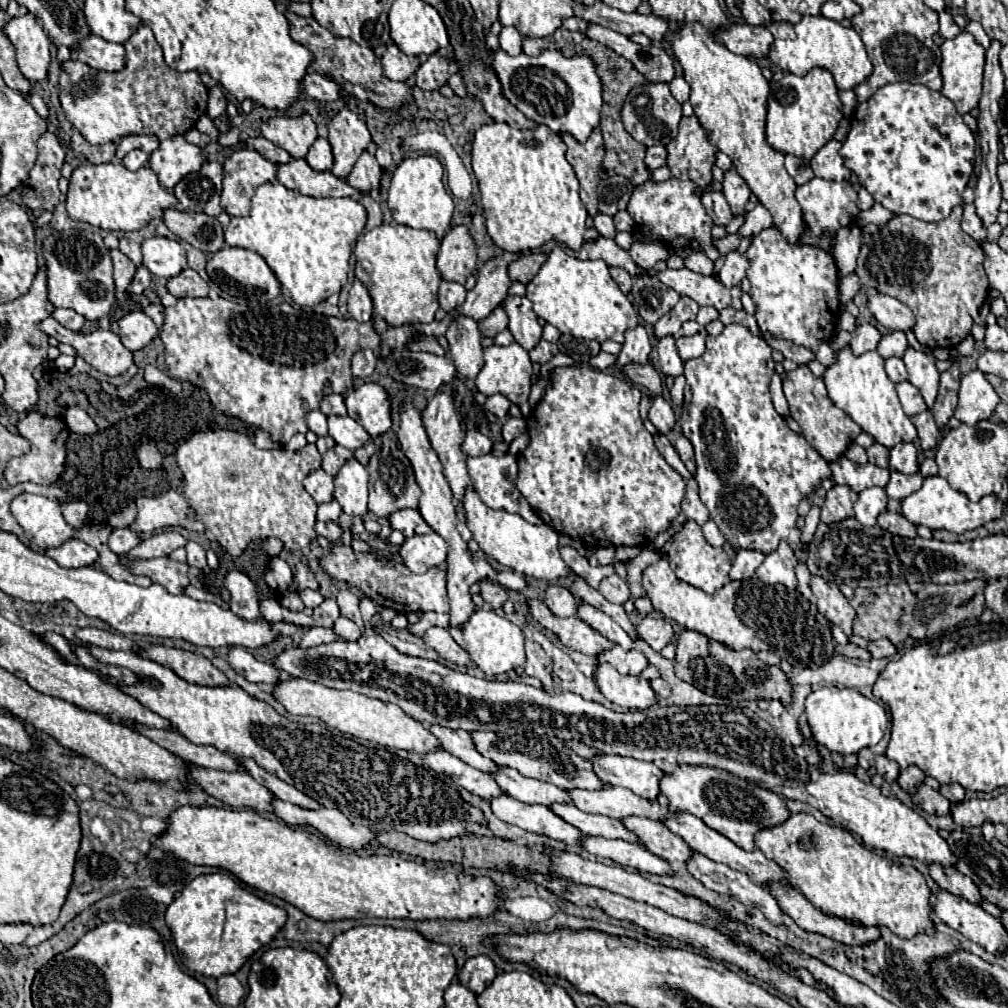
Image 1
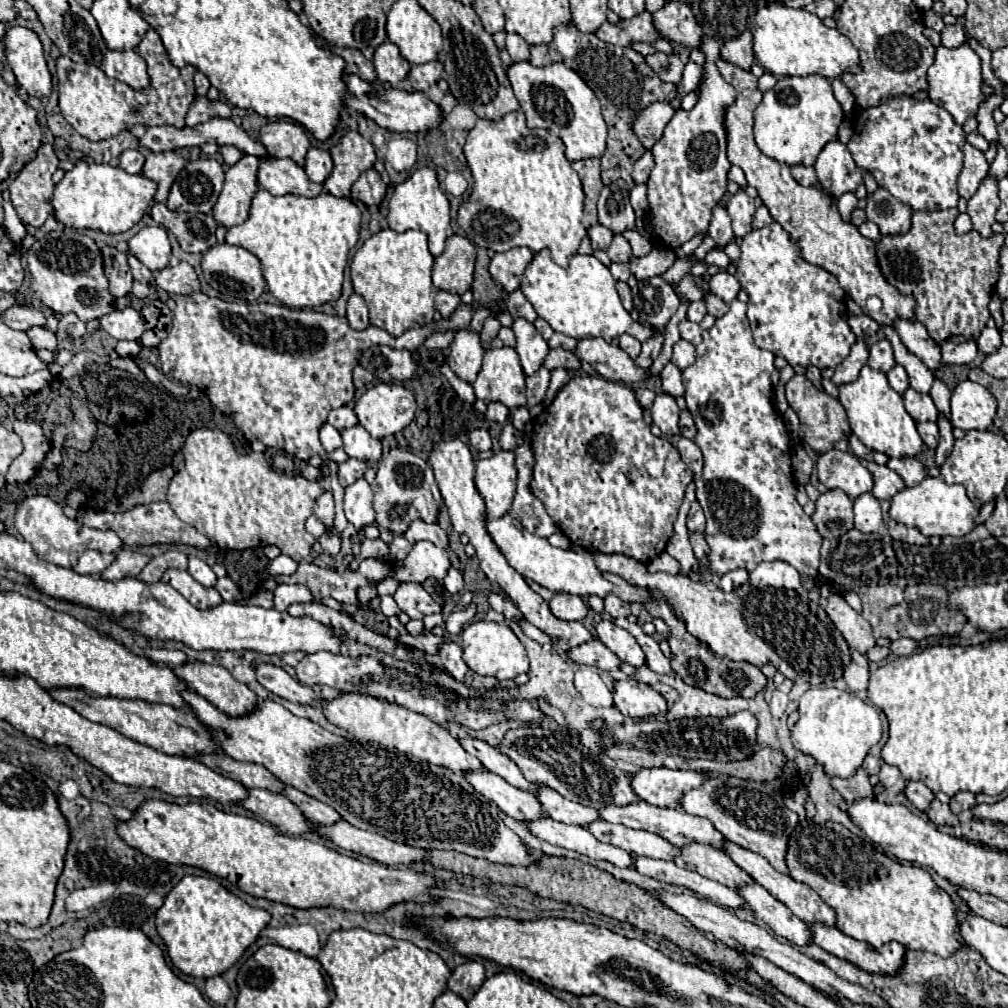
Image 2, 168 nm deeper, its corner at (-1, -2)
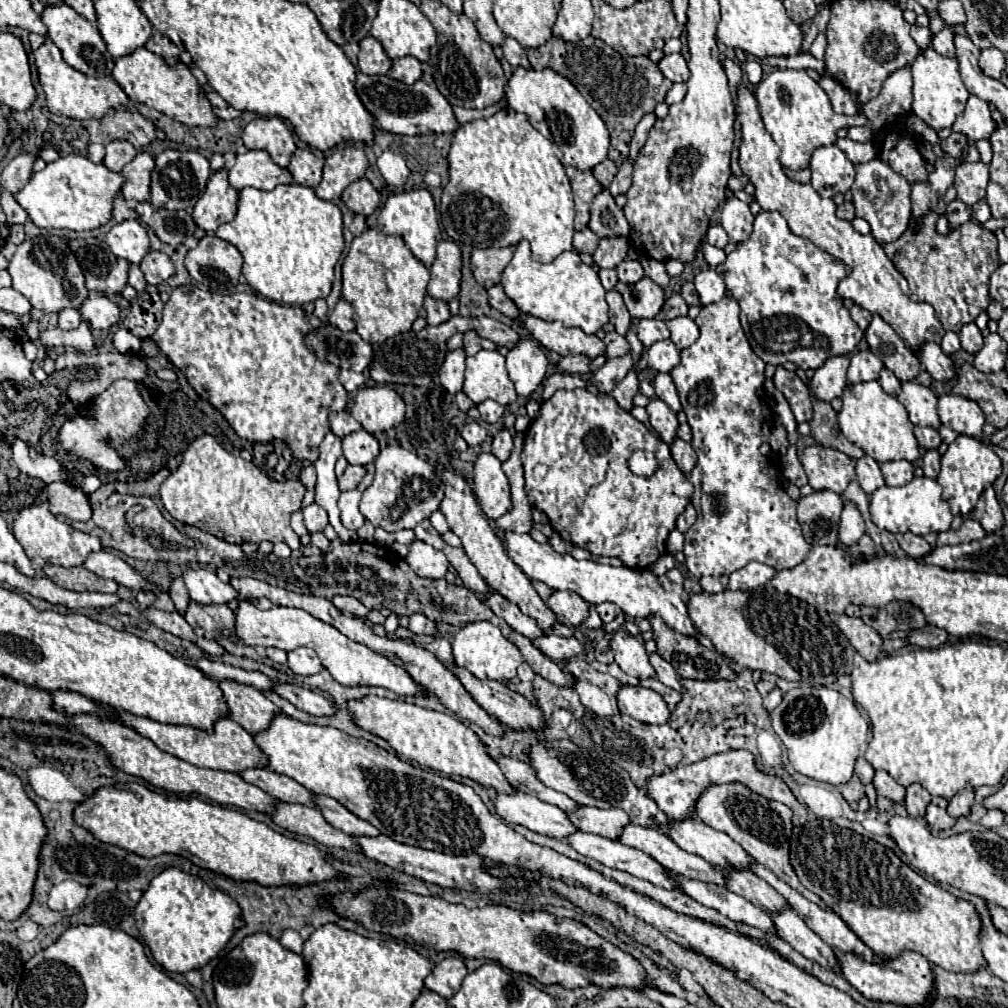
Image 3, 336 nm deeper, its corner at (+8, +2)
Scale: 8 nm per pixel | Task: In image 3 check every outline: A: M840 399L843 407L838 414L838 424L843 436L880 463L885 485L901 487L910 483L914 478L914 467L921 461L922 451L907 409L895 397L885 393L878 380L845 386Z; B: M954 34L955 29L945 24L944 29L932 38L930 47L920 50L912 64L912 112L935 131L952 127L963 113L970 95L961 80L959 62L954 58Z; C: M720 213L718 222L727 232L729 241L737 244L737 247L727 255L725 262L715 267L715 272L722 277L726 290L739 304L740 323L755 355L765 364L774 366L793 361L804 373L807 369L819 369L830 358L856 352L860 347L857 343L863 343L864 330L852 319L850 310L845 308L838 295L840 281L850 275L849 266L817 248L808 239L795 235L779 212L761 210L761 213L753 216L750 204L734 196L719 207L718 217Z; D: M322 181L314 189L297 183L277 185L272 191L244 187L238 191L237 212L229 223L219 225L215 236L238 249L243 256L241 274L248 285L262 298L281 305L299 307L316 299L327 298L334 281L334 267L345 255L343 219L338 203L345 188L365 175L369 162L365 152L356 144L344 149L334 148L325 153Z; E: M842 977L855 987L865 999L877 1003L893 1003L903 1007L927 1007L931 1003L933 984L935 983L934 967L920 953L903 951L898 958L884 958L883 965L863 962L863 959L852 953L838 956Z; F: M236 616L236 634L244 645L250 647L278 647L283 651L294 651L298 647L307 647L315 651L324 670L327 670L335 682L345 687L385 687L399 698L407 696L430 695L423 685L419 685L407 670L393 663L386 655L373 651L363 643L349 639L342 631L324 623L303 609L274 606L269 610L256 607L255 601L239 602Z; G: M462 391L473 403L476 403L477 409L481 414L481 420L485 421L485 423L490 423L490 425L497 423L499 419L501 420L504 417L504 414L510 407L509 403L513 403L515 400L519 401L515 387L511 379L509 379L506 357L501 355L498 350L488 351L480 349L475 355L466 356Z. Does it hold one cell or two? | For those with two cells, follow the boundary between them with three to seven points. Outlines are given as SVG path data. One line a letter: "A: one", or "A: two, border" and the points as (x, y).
A: two, border (880, 464), (889, 460), (903, 459), (914, 465)
B: two, border (930, 47), (944, 56), (953, 58)
C: two, border (755, 216), (753, 228), (748, 239), (737, 244)
D: two, border (314, 190), (320, 198), (337, 203)
E: one
F: one
G: two, border (476, 405), (490, 398), (508, 407)

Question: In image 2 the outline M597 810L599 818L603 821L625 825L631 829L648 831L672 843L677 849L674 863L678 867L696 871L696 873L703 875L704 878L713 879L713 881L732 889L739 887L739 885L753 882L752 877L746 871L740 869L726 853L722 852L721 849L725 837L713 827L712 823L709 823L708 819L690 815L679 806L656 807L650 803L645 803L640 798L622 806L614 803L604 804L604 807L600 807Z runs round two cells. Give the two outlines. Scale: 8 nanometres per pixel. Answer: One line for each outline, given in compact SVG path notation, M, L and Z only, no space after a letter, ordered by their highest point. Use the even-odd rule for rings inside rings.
M639 798L633 800L632 803L622 806L614 803L604 804L604 807L600 807L597 810L599 818L603 821L625 825L631 829L648 831L666 839L666 841L669 841L676 847L685 845L688 841L698 841L699 843L705 843L710 845L710 847L721 850L725 840L725 837L713 827L712 823L709 823L708 819L698 817L697 815L690 815L690 813L686 813L679 806L656 807L650 803L645 803L645 801Z
M688 841L676 849L677 855L674 857L674 863L678 867L696 871L704 878L713 879L713 881L732 889L753 882L752 877L734 864L722 850L698 841Z

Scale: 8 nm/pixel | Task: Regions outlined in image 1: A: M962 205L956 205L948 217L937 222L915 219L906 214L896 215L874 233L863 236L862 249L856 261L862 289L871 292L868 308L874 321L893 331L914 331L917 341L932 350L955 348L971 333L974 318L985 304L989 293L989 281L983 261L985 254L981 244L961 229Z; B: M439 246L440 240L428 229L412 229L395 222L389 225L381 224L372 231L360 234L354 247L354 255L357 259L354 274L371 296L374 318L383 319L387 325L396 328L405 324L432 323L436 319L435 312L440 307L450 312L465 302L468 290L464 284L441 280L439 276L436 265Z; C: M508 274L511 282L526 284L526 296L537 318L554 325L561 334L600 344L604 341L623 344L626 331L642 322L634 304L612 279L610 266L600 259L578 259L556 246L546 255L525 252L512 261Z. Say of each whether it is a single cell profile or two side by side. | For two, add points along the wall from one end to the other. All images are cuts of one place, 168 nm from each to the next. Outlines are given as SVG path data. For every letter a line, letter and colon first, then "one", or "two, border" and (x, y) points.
A: two, border (870, 291), (883, 292), (900, 300), (914, 316), (914, 330)
B: two, border (441, 280), (437, 288), (439, 307)
C: two, border (547, 254), (538, 270), (526, 284)

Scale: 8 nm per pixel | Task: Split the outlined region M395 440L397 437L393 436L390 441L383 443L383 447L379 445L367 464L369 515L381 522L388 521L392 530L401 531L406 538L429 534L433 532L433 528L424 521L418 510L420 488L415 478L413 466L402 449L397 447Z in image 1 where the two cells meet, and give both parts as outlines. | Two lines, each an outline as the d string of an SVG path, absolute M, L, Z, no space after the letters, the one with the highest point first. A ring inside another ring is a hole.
M393 436L390 441L383 443L383 447L379 445L366 467L369 475L368 512L381 522L387 521L388 517L399 509L418 509L420 503L420 488L413 466L402 449L397 447L395 440L397 437Z
M399 509L387 521L392 530L401 531L406 538L433 532L433 528L424 521L418 509Z

